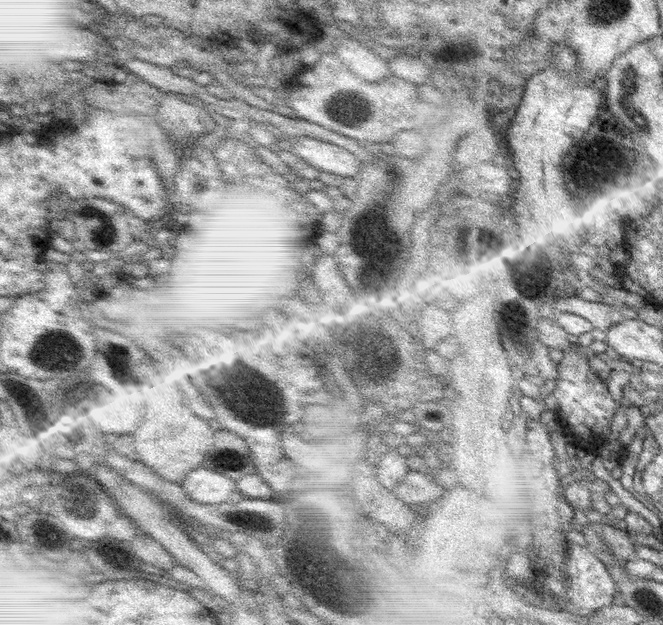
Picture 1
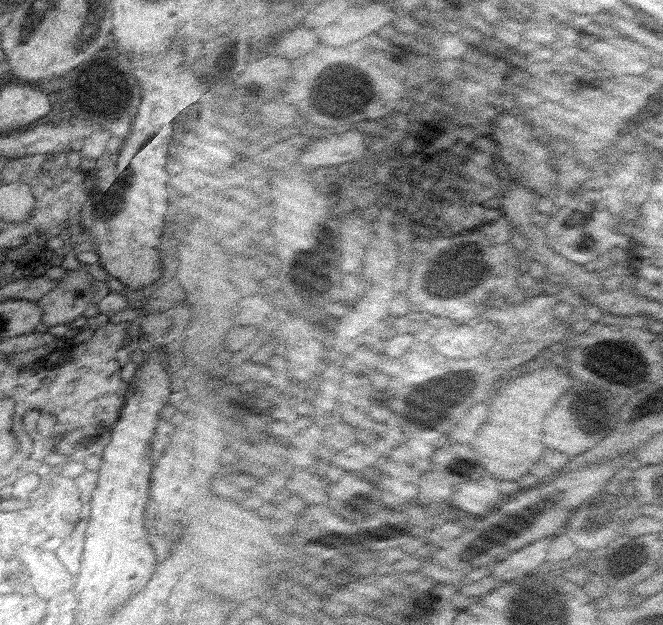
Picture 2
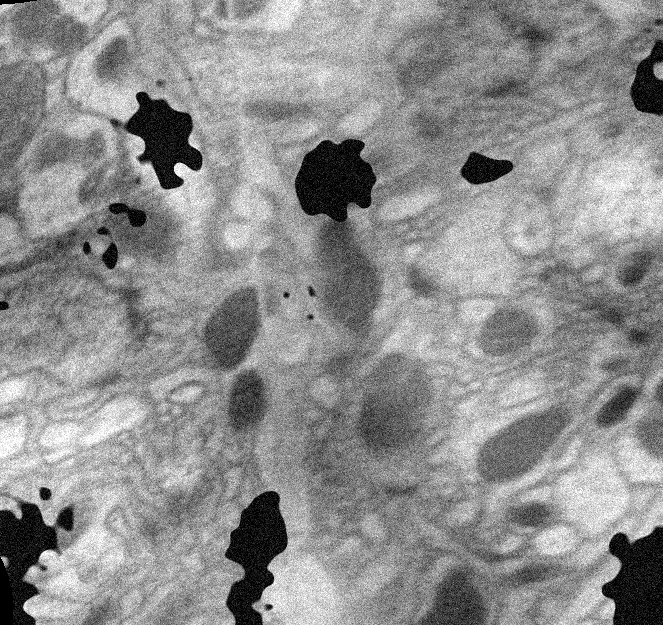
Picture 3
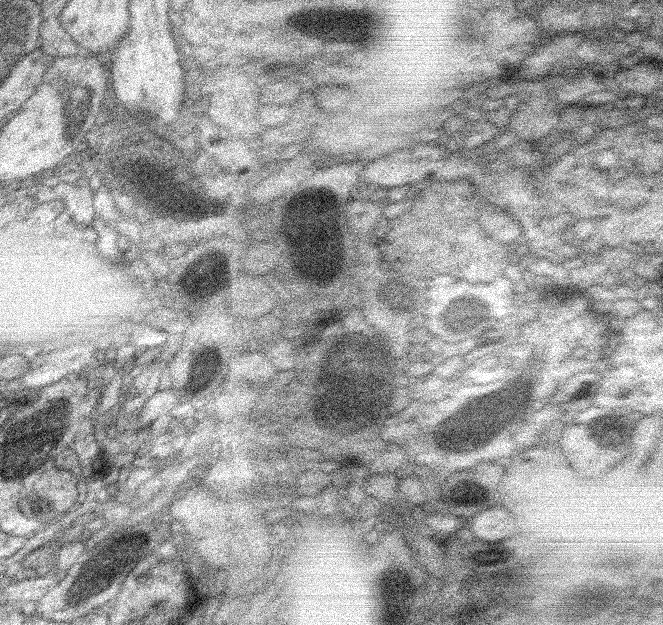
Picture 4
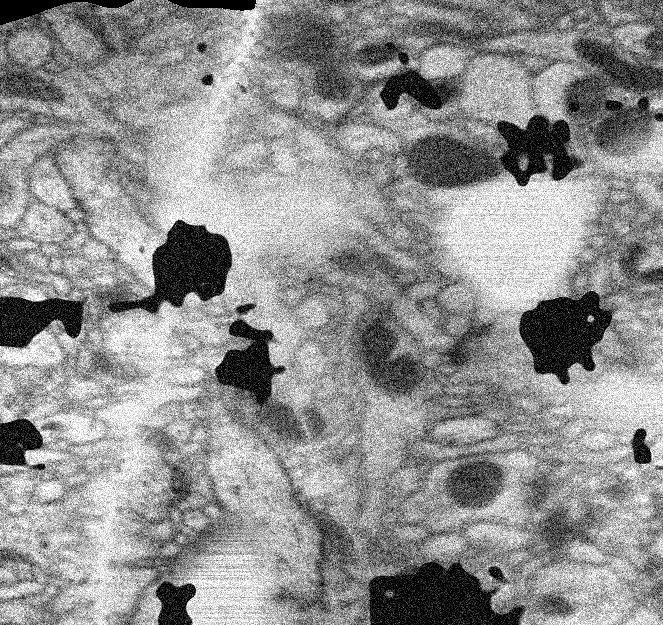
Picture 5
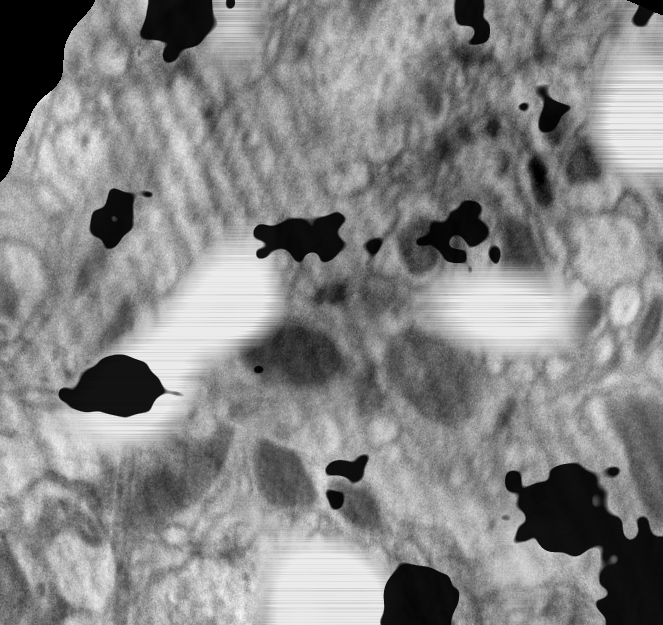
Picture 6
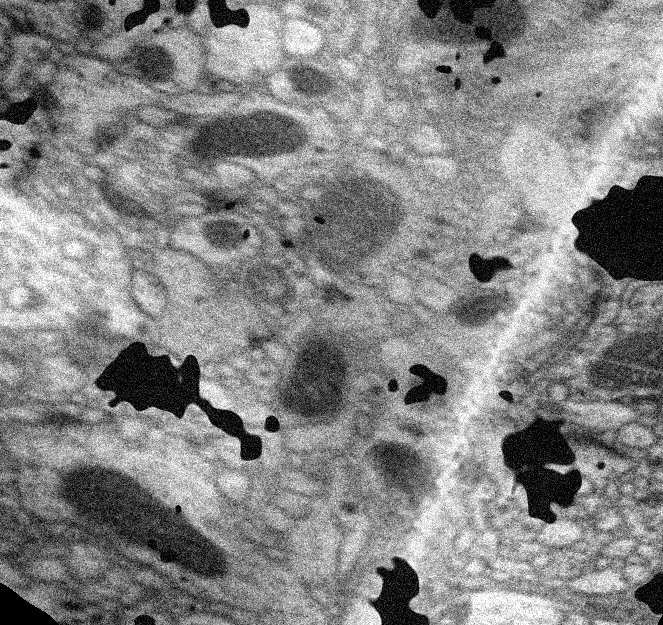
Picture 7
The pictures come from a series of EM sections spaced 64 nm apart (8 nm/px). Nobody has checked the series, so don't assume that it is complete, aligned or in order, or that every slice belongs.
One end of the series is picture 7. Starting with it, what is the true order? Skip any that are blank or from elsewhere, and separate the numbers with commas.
7, 4, 6, 3, 1, 5, 2

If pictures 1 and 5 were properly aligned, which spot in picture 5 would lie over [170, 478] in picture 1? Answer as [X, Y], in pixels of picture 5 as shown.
[477, 53]

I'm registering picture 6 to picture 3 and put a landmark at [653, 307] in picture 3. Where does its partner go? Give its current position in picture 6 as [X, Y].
[472, 101]

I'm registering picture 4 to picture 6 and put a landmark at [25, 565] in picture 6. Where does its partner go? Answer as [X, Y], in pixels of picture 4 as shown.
[17, 81]

